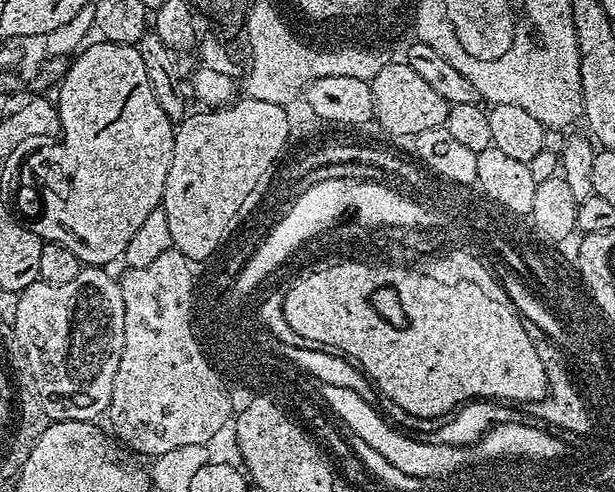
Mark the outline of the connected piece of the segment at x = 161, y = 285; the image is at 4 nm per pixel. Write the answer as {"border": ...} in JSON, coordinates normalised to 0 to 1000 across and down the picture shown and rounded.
{"border":[[[280,502],[276,508],[270,508],[270,516],[260,518],[254,530],[244,533],[244,541],[210,545],[200,555],[203,561],[197,559],[193,563],[198,614],[205,622],[205,638],[202,640],[202,717],[198,720],[198,736],[192,736],[192,760],[185,760],[185,801],[179,809],[172,856],[176,854],[177,864],[174,862],[174,868],[179,872],[180,884],[210,921],[223,919],[223,923],[215,921],[223,929],[241,927],[239,931],[252,931],[272,923],[276,915],[289,915],[289,907],[315,907],[317,902],[345,898],[345,892],[363,874],[364,860],[371,854],[371,835],[377,829],[376,817],[371,815],[371,797],[364,791],[356,760],[345,750],[346,734],[338,724],[340,734],[332,726],[332,715],[325,709],[324,695],[319,693],[319,675],[312,669],[312,591],[319,585],[319,569],[312,563],[312,545],[314,539],[309,530],[286,504]]]}

